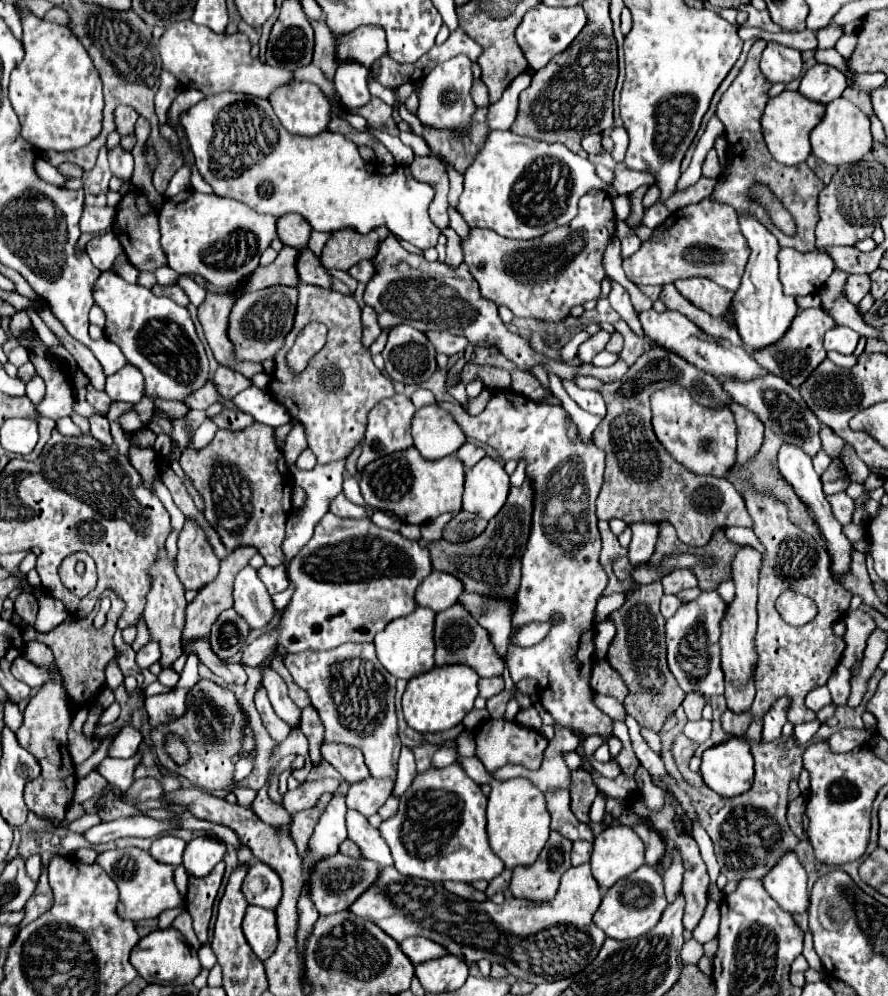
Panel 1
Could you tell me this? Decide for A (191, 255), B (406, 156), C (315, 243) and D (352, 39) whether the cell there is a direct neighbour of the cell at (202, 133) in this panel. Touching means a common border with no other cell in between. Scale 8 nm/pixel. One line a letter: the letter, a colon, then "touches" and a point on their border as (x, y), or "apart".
A: touches (247, 205)
B: touches (402, 165)
C: touches (320, 231)
D: apart

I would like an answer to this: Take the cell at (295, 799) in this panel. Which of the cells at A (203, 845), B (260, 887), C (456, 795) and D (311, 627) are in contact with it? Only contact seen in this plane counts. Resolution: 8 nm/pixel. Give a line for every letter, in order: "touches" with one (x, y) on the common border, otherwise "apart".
A: apart
B: apart
C: apart
D: apart

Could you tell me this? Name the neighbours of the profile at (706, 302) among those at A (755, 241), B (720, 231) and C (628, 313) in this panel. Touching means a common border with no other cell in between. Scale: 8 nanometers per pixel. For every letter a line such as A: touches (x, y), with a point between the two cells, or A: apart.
A: touches (732, 300)
B: touches (708, 279)
C: apart

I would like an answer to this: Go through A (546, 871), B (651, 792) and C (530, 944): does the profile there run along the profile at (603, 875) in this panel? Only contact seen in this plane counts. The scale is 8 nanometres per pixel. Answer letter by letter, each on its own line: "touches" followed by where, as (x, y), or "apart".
A: apart
B: apart
C: touches (594, 878)

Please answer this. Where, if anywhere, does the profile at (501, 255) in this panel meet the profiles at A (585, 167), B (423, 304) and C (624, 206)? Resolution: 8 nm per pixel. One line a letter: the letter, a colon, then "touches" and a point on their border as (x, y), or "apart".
A: touches (539, 235)
B: touches (478, 285)
C: touches (613, 209)

